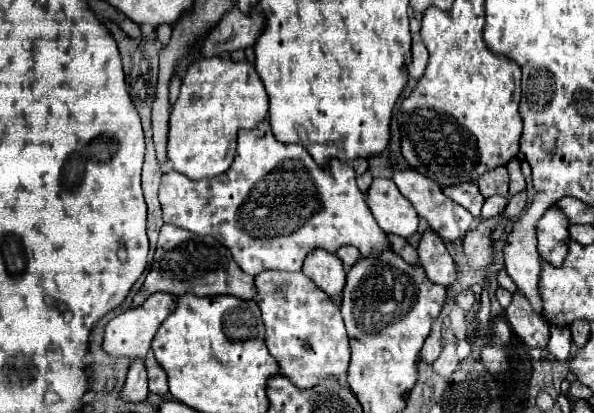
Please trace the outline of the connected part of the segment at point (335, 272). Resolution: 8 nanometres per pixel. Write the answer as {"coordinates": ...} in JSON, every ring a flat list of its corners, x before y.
{"coordinates":[[312,250,306,260,304,260,304,268,302,272,326,294,336,296,342,292,344,288,344,278,346,278,346,270,340,262,340,258,332,252,326,250]]}

